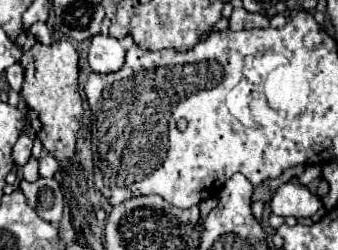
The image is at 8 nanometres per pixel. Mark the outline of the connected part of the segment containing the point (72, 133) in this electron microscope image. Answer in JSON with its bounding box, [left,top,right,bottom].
[20,40,82,160]

